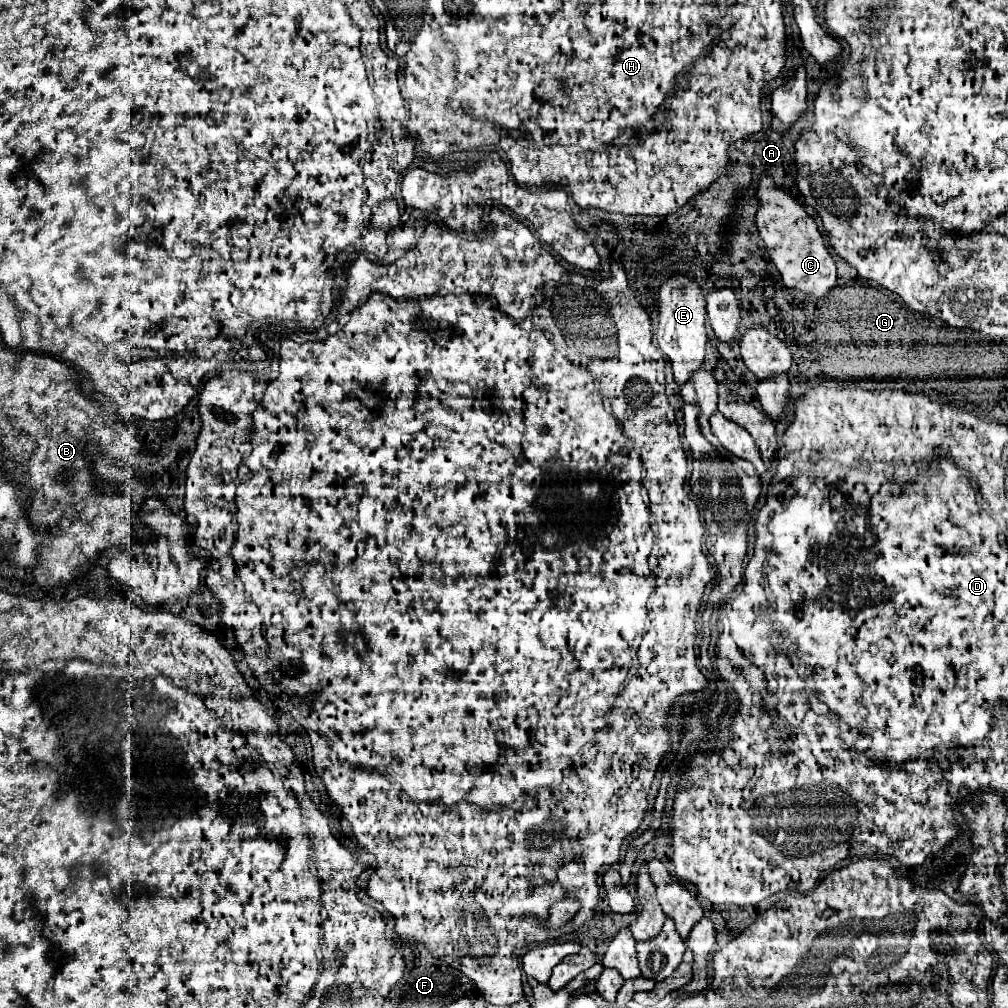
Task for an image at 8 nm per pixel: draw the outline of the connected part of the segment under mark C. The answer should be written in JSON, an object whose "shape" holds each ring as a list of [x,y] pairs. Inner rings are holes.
{"shape":[[[763,176],[757,188],[759,210],[757,210],[757,228],[765,242],[765,250],[787,288],[799,290],[807,296],[823,298],[837,282],[837,268],[835,260],[831,258],[823,234],[817,230],[815,220],[805,212],[803,204],[797,202],[787,192],[779,190],[769,176]]]}

